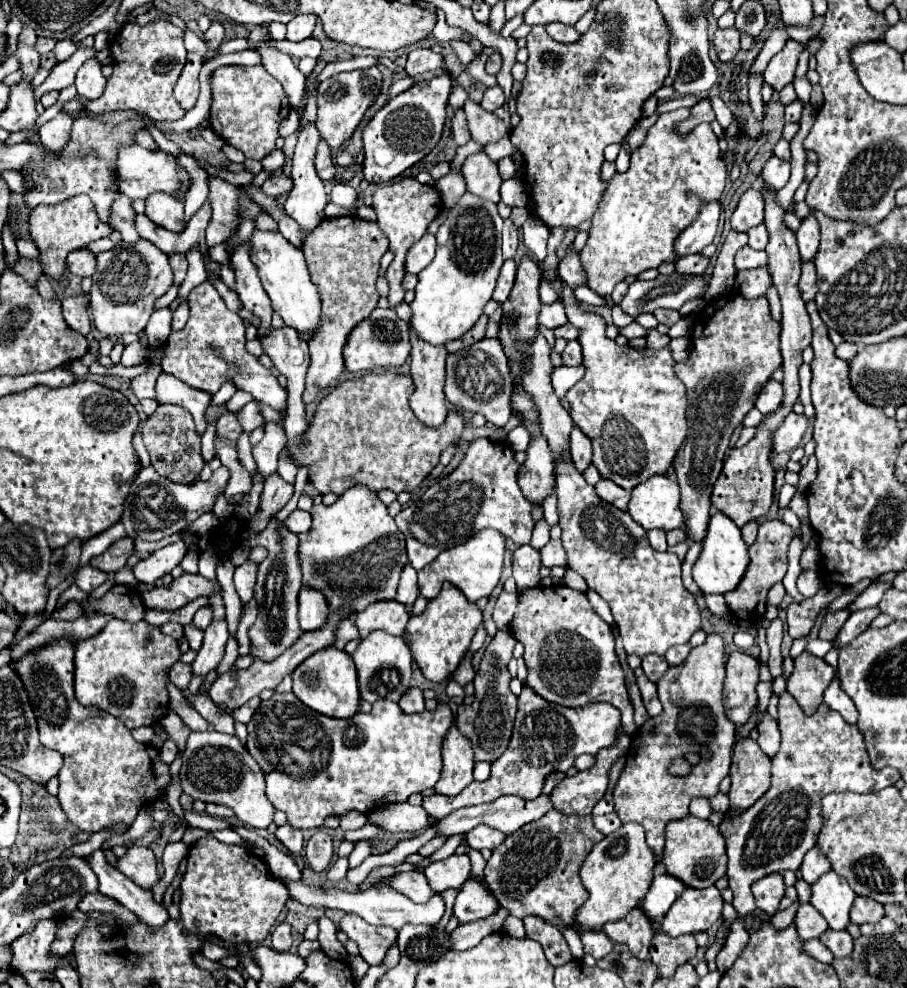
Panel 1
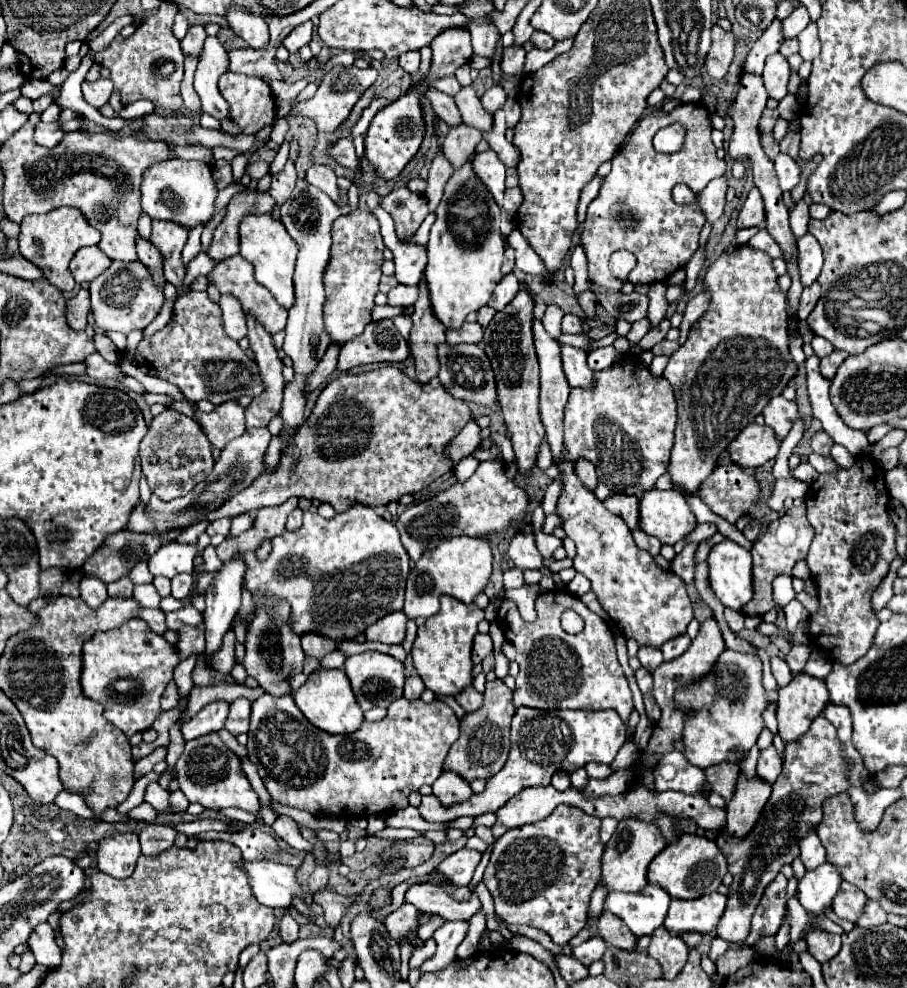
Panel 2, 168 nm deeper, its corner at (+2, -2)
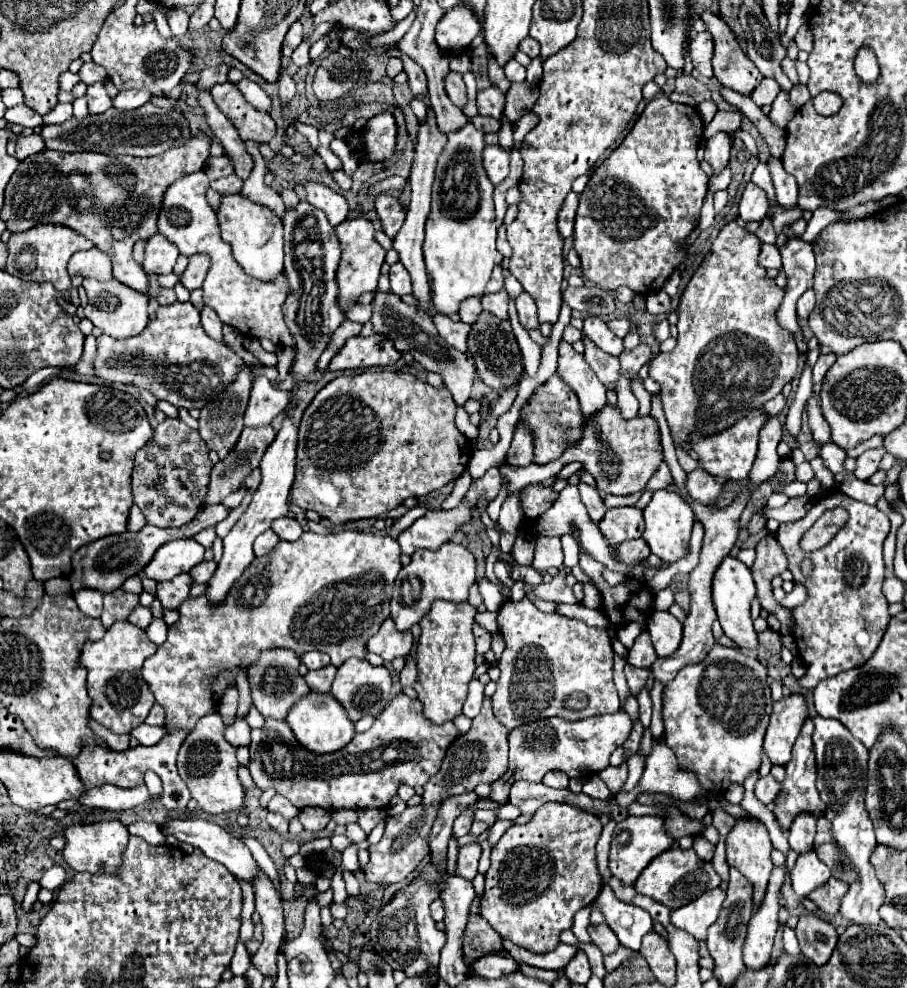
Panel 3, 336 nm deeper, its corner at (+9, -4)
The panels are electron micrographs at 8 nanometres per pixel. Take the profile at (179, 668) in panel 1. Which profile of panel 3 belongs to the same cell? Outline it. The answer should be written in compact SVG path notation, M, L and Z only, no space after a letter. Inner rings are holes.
M154 704L152 710L150 710L150 714L148 714L148 718L146 718L146 724L164 726L164 722L166 722L166 712L164 712L164 708L162 708L160 704Z

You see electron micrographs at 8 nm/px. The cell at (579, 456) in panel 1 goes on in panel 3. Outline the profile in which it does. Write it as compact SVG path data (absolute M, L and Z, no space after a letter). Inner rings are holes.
M578 482L578 488L580 488L580 496L582 496L582 502L590 514L590 518L594 522L600 522L604 512L606 512L606 506L596 490L596 486L590 486L590 484L584 484L584 482Z

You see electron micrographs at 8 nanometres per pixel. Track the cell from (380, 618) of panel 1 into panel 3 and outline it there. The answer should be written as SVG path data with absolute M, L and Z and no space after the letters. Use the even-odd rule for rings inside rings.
M386 618L380 630L368 640L368 650L380 654L384 660L394 660L396 656L406 656L412 648L412 634L396 630L392 618Z

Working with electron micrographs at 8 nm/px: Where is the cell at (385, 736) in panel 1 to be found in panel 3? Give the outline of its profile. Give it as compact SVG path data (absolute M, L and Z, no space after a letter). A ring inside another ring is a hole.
M406 694L394 696L394 700L384 708L380 716L376 716L376 722L372 724L370 730L356 734L348 746L344 746L338 752L330 754L314 754L306 750L294 736L292 728L288 726L286 720L274 720L266 718L262 728L252 730L252 742L248 746L250 750L250 774L260 790L274 788L276 794L288 798L296 808L308 808L316 806L326 812L336 812L342 808L348 810L368 810L368 808L388 808L390 800L398 794L398 786L408 784L408 786L424 786L430 776L434 776L440 770L442 758L452 744L452 740L460 732L452 722L444 724L434 724L428 720L422 712L422 702L412 700Z

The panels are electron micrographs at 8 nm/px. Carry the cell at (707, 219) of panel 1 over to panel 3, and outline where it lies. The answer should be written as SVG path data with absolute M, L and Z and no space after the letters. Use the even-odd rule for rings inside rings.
M724 132L712 136L706 142L706 156L704 158L714 170L712 176L718 176L728 166L728 160L730 160L730 138Z

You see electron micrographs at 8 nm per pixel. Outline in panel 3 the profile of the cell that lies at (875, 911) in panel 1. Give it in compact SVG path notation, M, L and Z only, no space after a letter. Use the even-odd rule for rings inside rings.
M830 878L826 884L822 884L820 888L816 888L816 892L812 892L812 902L828 916L836 916L840 912L840 902L844 898L844 894L848 892L848 884L836 878Z

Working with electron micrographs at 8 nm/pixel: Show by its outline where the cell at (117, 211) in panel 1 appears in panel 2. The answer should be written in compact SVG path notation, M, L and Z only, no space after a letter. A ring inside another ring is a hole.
M137 238L137 254L139 254L139 262L143 262L143 266L147 266L147 270L151 272L155 286L163 288L167 280L163 276L163 262L159 250L155 250L155 246L149 240Z

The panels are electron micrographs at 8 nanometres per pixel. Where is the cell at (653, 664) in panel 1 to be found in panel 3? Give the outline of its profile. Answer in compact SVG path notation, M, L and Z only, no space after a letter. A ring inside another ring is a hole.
M642 632L642 634L636 638L632 650L628 652L628 662L630 662L632 666L636 666L636 668L650 668L656 658L658 658L658 656L656 656L656 652L654 652L654 648L652 648L652 642L650 642L648 632Z

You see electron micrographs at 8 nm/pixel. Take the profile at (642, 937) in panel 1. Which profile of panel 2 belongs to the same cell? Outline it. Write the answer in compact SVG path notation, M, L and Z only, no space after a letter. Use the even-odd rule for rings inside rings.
M603 912L599 916L599 928L597 928L597 936L601 936L607 944L621 948L621 950L635 950L635 942L637 938L627 930L627 926L613 916L611 912Z

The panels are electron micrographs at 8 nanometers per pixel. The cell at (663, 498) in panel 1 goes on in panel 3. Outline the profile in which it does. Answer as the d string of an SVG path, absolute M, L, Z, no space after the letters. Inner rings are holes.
M656 490L650 504L644 508L644 522L646 522L646 528L644 528L642 538L646 540L646 544L658 558L666 562L676 562L678 558L686 554L692 524L694 524L694 512L690 504L686 504L676 492Z

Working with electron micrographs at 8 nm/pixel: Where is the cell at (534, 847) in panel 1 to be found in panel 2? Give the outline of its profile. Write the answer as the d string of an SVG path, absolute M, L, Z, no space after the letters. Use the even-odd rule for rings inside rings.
M557 806L549 818L543 822L535 822L531 826L519 826L515 830L507 830L495 844L489 866L483 876L483 884L489 888L495 912L507 924L527 924L537 930L543 930L551 936L557 946L567 944L587 922L589 912L589 898L595 886L599 884L601 874L601 856L603 856L603 842L599 840L599 826L601 820L595 816L585 814L575 806ZM505 856L511 856L505 862ZM507 864L507 868L505 868Z

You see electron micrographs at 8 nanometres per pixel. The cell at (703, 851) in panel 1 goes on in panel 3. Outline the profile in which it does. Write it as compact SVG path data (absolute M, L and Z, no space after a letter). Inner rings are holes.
M678 846L668 848L666 852L662 852L660 856L656 856L646 868L644 872L638 876L634 888L640 894L646 894L658 902L692 902L698 896L702 896L706 890L718 888L720 886L720 876L716 874L716 870L712 868L710 862L704 862L698 858L698 854L694 852L694 848L682 850Z

